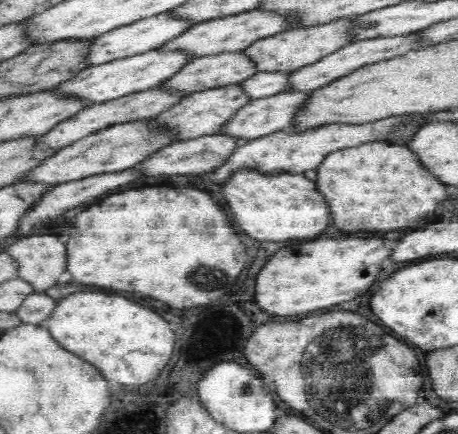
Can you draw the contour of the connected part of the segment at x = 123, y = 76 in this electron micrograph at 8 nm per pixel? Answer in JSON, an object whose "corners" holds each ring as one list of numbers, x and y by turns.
{"corners":[[158,46,139,54,91,65,74,79,61,84,59,87,68,92,68,94,78,94,84,98,94,100,94,103,100,103,121,95,160,86,162,83,172,79,174,75,178,74,178,71,182,71,182,68,188,66,194,59,197,59,197,57,192,50]]}

